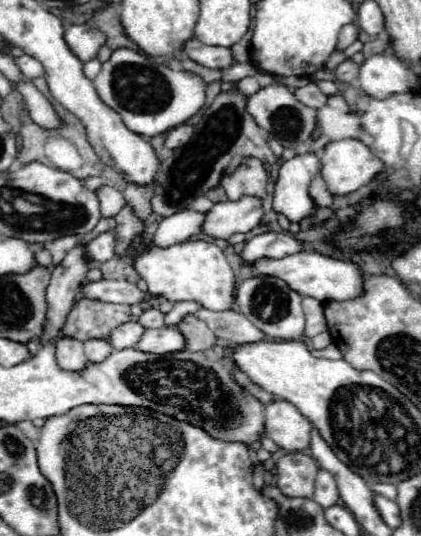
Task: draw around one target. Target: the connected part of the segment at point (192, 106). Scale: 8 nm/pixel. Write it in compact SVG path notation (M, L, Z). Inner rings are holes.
M130 48L112 52L110 60L102 64L102 72L94 78L94 86L102 102L116 110L132 132L148 138L164 134L194 116L204 104L206 90L206 84L198 76L150 60Z

